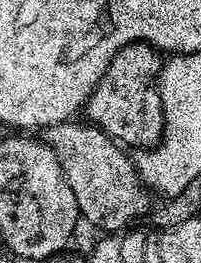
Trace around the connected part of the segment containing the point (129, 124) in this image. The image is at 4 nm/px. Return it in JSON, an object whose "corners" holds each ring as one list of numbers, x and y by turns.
{"corners":[[132,42,120,48,108,64,104,76,96,84,84,105,89,125,97,126,123,147,149,148,162,141,162,101,158,91,158,74,162,71,163,55,149,42]]}

